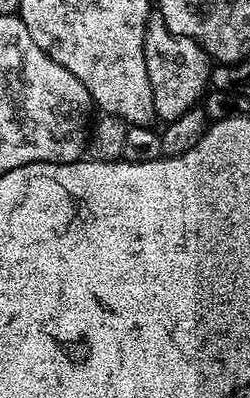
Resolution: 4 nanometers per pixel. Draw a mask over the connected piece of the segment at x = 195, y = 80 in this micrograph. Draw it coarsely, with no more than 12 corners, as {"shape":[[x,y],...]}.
{"shape":[[160,16],[145,29],[157,117],[175,121],[204,99],[211,59]]}

